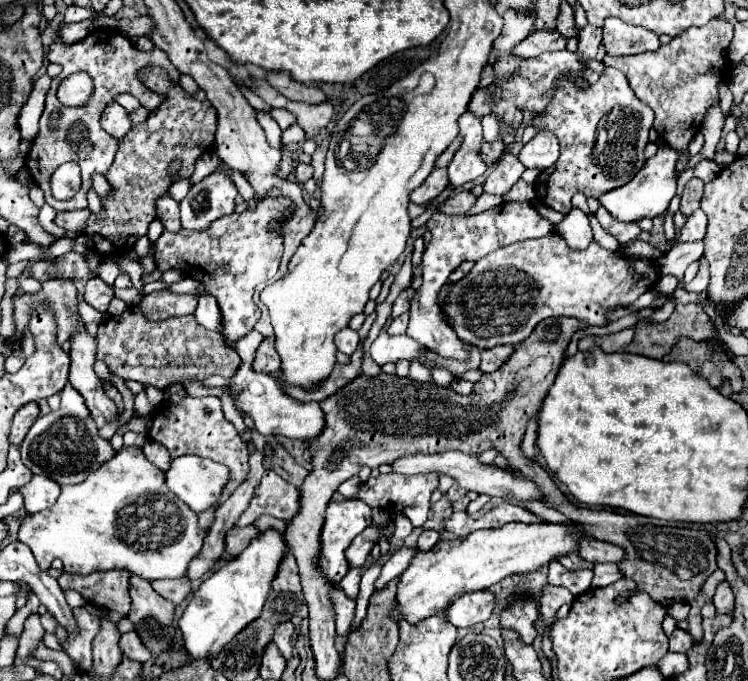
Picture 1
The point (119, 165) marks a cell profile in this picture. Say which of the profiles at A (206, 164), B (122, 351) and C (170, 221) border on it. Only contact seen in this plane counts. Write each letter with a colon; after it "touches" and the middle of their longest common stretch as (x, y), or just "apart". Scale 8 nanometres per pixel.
A: touches (197, 159)
B: apart
C: touches (155, 203)

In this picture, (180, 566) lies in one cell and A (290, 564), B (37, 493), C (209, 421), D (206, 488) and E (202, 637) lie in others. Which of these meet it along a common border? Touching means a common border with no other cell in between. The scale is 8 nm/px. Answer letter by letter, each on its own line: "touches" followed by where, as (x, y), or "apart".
A: apart
B: touches (49, 507)
C: touches (198, 524)
D: touches (176, 495)
E: apart

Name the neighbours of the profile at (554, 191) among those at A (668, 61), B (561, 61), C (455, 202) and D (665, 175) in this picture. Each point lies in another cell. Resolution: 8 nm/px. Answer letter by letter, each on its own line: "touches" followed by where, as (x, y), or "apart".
A: touches (634, 91)
B: touches (554, 90)
C: apart
D: touches (626, 182)

